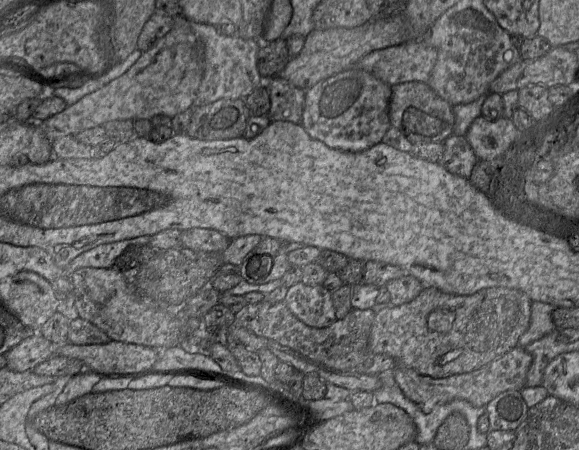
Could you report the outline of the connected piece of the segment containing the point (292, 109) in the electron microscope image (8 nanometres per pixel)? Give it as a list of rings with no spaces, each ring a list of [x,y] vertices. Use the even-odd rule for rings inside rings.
[[[274,76],[266,79],[264,85],[270,95],[270,110],[267,114],[270,122],[288,121],[301,124],[305,91],[288,81]]]

